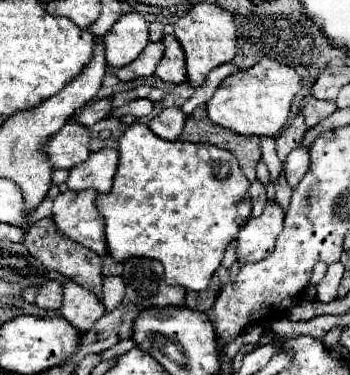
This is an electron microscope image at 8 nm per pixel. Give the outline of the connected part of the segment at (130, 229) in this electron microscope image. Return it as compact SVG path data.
M136 123L126 129L118 141L118 169L112 191L98 195L96 207L106 221L108 253L114 261L128 257L152 257L162 261L168 285L182 285L192 291L208 287L210 277L218 269L230 241L238 237L238 227L250 219L250 181L242 173L234 153L210 143L164 141L154 135L148 125Z

